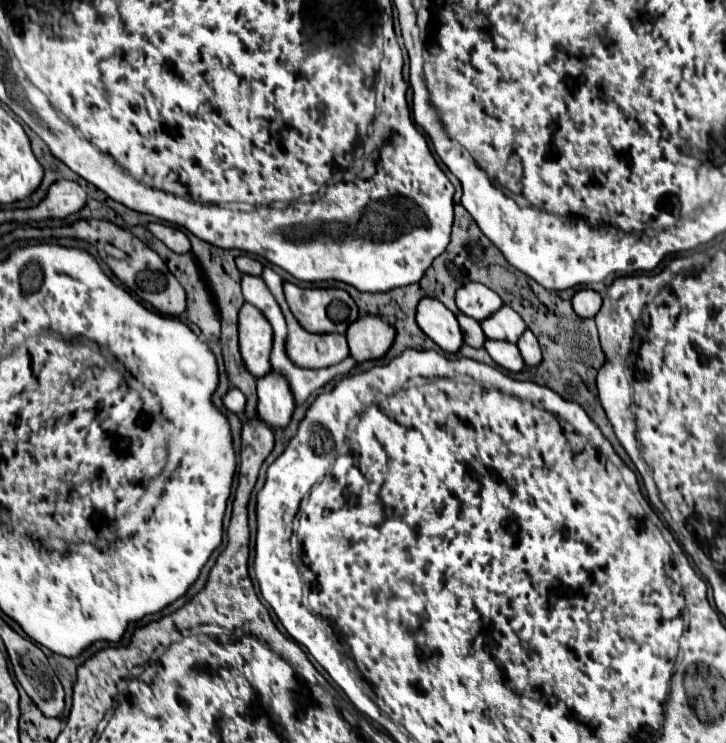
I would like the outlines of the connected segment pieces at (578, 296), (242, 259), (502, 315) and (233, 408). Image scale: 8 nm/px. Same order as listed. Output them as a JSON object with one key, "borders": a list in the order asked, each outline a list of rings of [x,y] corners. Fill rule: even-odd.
{"borders":[[[[578,290],[572,298],[572,308],[580,318],[594,318],[602,308],[602,296],[594,290]]],[[[238,256],[236,258],[236,266],[242,274],[252,274],[252,276],[260,276],[262,274],[262,264],[250,256]]],[[[502,306],[500,312],[490,316],[488,320],[480,322],[486,338],[492,340],[508,340],[508,342],[518,342],[518,338],[524,334],[526,324],[520,320],[520,314],[516,314],[510,306]]],[[[230,388],[230,392],[226,392],[226,396],[222,398],[222,402],[224,402],[226,410],[230,410],[234,414],[242,414],[246,398],[244,398],[244,394],[238,388]]]]}

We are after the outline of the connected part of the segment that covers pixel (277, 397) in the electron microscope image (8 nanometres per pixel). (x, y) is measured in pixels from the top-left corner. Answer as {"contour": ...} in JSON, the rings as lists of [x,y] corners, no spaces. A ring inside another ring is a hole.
{"contour":[[[268,372],[258,380],[258,404],[256,418],[270,424],[270,428],[286,428],[294,412],[294,398],[288,382],[276,374]]]}

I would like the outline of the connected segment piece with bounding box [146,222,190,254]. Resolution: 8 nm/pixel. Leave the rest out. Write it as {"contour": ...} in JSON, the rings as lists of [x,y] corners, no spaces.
{"contour":[[[150,222],[146,226],[160,242],[164,242],[170,250],[182,254],[182,252],[190,252],[190,242],[186,238],[186,234],[178,228],[172,228],[172,226],[164,226],[160,222]]]}

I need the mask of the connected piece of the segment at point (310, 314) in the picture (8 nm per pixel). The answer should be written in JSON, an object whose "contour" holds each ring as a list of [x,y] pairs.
{"contour":[[[284,282],[284,294],[300,326],[312,334],[324,334],[324,332],[346,334],[348,326],[358,320],[358,306],[350,298],[350,294],[340,288],[300,288],[292,282]]]}

